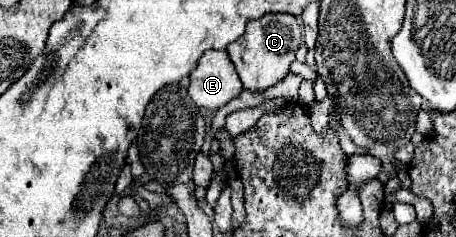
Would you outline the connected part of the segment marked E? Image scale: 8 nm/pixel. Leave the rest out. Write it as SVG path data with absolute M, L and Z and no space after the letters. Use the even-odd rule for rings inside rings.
M207 50L191 72L189 96L199 108L219 110L243 92L227 50Z

